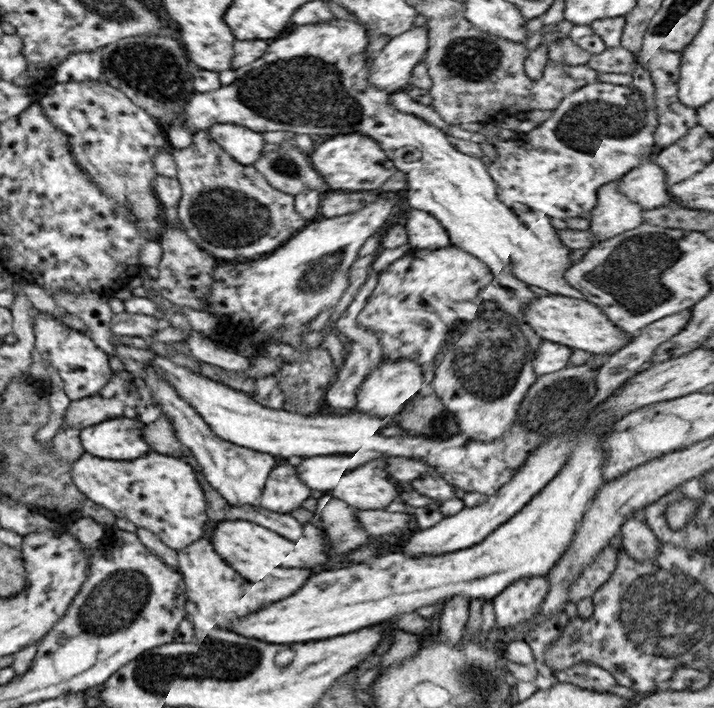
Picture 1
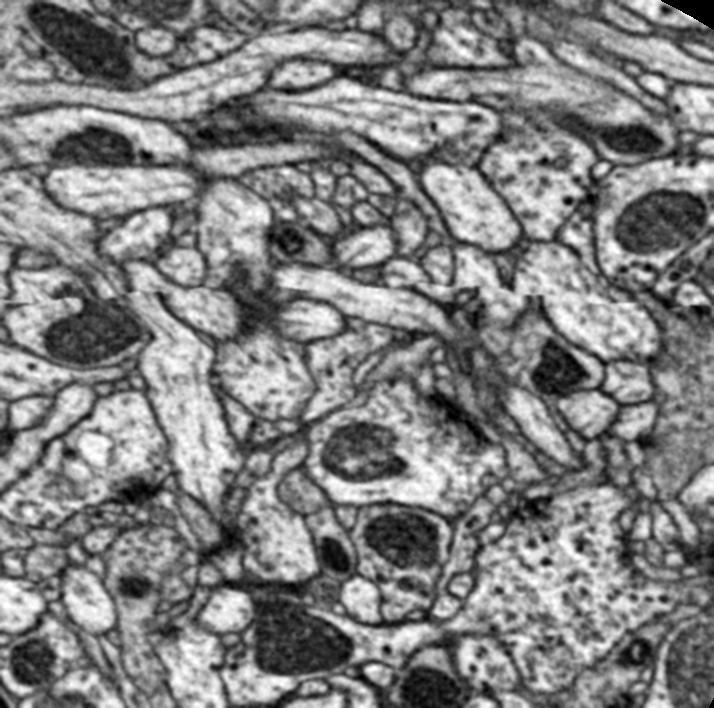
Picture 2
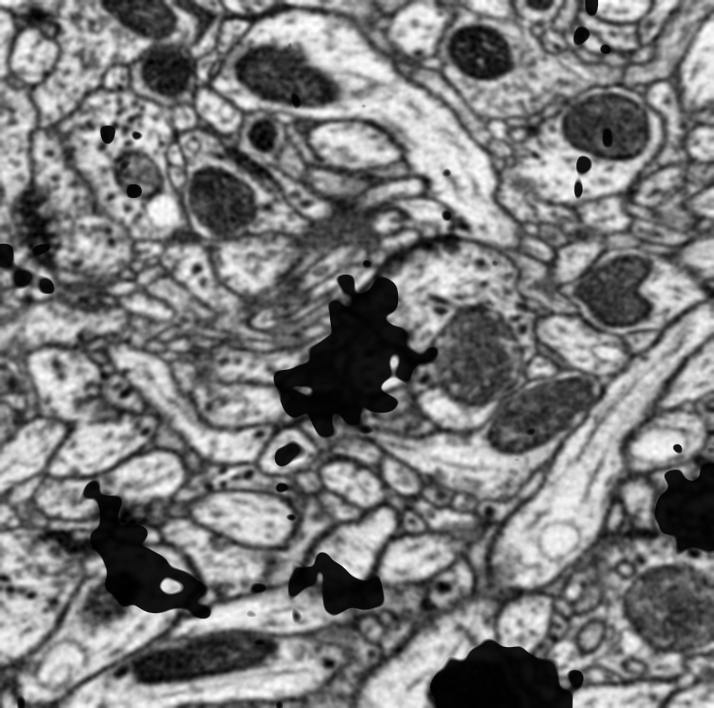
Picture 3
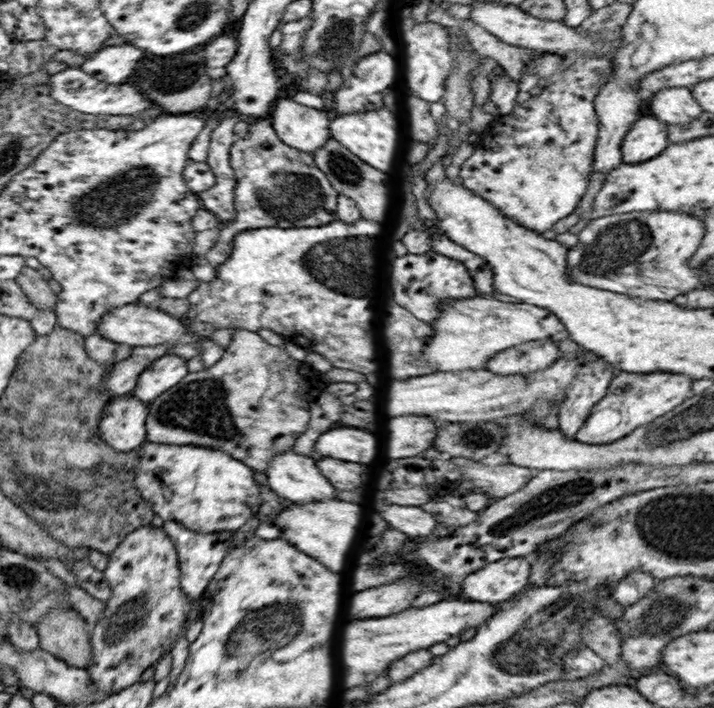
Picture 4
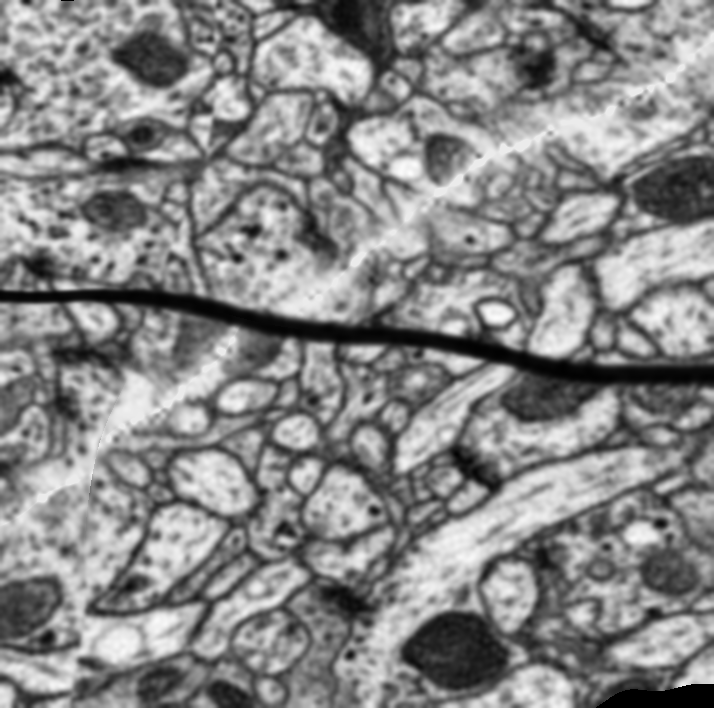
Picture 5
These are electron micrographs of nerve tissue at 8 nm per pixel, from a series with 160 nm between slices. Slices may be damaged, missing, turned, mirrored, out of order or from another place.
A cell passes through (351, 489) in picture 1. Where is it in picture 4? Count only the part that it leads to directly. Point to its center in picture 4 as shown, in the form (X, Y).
(403, 437)

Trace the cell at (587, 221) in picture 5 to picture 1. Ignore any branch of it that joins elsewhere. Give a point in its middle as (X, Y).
(645, 188)

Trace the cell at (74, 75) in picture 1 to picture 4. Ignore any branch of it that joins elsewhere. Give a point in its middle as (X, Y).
(112, 64)

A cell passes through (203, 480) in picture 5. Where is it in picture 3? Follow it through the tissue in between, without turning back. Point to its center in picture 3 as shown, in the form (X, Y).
(251, 518)

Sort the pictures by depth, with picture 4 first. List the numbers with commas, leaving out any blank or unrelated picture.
4, 2, 1, 3, 5

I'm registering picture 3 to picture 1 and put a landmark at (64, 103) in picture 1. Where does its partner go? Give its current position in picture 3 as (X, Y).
(99, 107)

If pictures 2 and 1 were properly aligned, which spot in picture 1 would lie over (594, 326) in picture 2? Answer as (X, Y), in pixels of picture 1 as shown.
(158, 481)

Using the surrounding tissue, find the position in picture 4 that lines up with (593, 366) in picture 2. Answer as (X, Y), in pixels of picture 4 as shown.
(160, 427)

